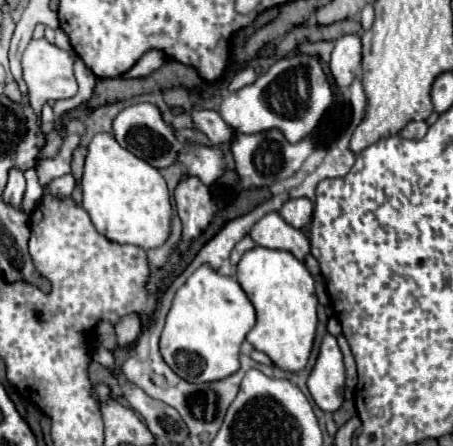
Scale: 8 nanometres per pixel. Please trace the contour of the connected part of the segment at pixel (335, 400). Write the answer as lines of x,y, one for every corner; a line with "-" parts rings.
331,334
323,338
317,364
307,380
309,392
315,404
325,412
335,412
345,400
345,366
337,346
337,339

